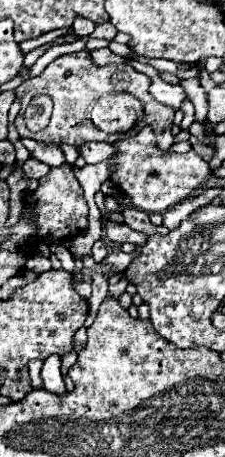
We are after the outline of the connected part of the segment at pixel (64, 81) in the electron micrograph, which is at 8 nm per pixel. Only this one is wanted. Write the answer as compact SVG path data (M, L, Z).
M78 51L78 53L70 53L64 57L58 57L56 61L52 61L38 77L24 81L18 89L16 89L16 97L22 101L22 107L28 107L28 103L32 101L32 97L46 93L52 97L54 101L54 111L52 111L52 119L50 125L46 129L42 129L40 133L32 133L28 131L28 127L22 121L22 113L16 117L16 129L20 137L30 137L36 139L44 145L60 145L60 143L68 143L74 147L82 147L88 141L102 141L102 143L114 143L118 139L118 135L108 135L108 133L100 133L96 131L94 123L90 123L90 107L108 93L130 93L136 95L142 105L144 105L144 113L146 119L144 123L150 125L156 133L156 145L160 149L168 149L174 143L172 137L172 119L174 119L174 109L158 103L152 99L152 95L148 93L150 87L150 77L146 77L144 73L138 73L134 67L120 63L120 69L116 65L106 65L106 67L96 67L92 65L88 51Z

